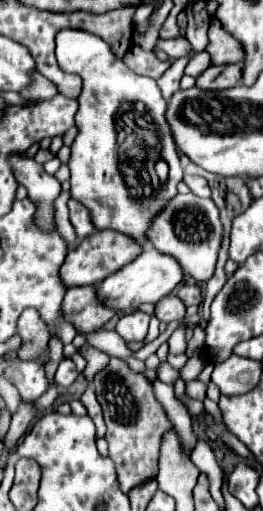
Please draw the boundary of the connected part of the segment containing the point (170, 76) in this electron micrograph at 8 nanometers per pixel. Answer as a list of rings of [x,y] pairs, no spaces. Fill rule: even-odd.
[[[191,50],[191,54],[187,54],[187,58],[175,58],[175,60],[171,62],[169,70],[157,80],[157,84],[159,84],[159,88],[161,88],[165,100],[169,100],[171,94],[175,94],[175,90],[179,90],[179,80],[183,78],[183,70],[185,70],[185,66],[187,66],[187,62],[191,60],[193,54],[195,54],[195,52]]]

